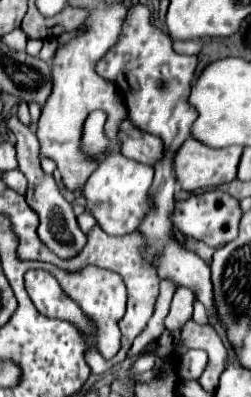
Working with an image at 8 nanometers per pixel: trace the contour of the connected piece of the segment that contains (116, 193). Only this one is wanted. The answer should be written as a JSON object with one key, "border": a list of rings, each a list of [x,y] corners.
{"border":[[[118,142],[114,144],[112,152],[92,172],[92,176],[84,188],[84,196],[88,198],[88,210],[98,220],[102,230],[106,230],[108,234],[116,234],[116,236],[138,230],[138,226],[142,224],[142,220],[146,218],[146,214],[150,210],[150,204],[146,198],[148,198],[148,192],[152,186],[152,178],[154,178],[152,166],[140,164],[136,160],[122,156],[120,144]]]}

